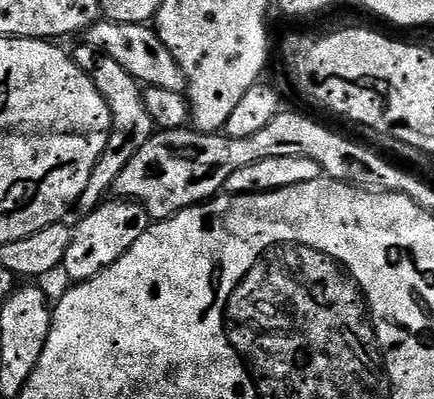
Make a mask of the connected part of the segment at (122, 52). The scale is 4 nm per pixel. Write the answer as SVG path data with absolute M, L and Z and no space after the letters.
M101 18L88 29L86 43L110 54L135 80L140 81L141 85L171 92L185 91L186 81L182 70L155 27L148 24L115 24L113 20Z

